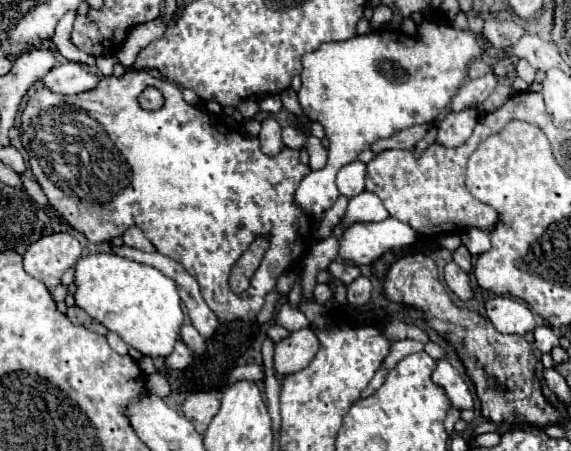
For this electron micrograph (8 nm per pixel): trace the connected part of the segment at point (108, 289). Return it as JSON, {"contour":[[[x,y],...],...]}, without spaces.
{"contour":[[[88,254],[74,266],[74,284],[76,306],[110,332],[116,332],[130,348],[150,358],[166,358],[172,352],[184,314],[176,284],[156,268],[116,254]]]}

